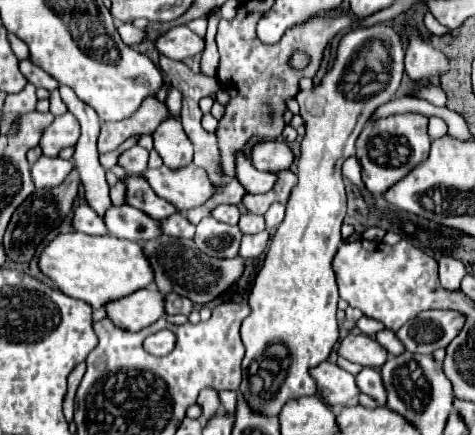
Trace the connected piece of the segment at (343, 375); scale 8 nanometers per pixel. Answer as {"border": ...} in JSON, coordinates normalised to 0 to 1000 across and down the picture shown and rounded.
{"border":[[[682,830],[669,844],[661,844],[653,857],[669,880],[674,913],[691,931],[728,936],[758,908],[754,890],[745,880],[745,867],[733,853],[724,853],[720,844],[712,844],[707,834]]]}

